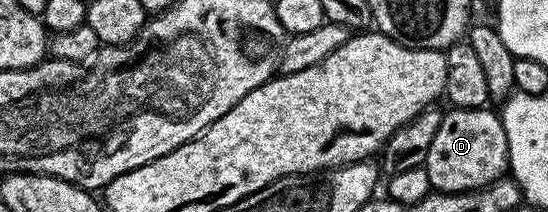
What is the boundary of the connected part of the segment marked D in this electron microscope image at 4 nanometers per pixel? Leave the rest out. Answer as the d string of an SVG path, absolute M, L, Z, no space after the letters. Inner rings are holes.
M489 107L454 108L443 115L424 165L433 191L474 192L507 175L510 166L508 138L504 134L501 115L490 111Z

